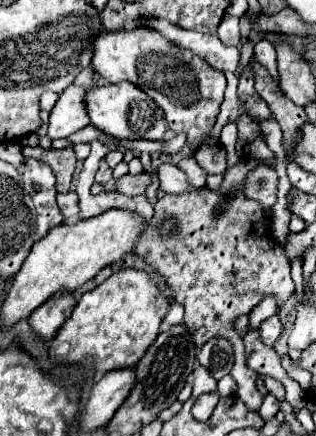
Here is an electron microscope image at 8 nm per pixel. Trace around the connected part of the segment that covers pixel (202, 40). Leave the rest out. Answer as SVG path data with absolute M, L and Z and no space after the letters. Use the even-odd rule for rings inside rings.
M138 19L134 23L154 27L160 33L164 33L166 37L170 37L172 43L188 47L194 53L200 53L218 71L238 71L240 51L236 47L224 45L216 35L202 35L202 33L186 31L164 19Z

